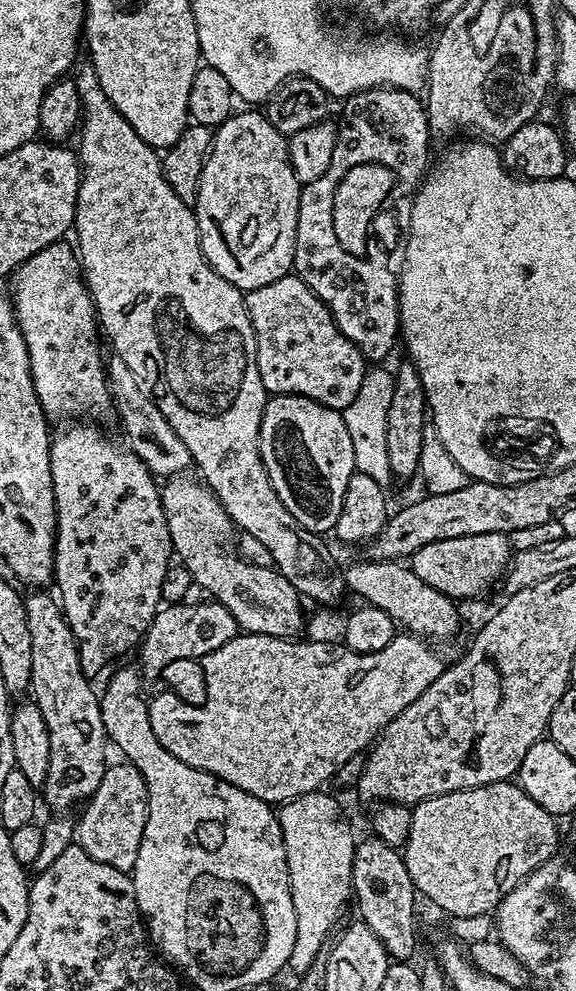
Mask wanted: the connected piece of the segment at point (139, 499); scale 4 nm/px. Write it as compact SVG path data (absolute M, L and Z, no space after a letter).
M76 422L71 426L65 427L68 428L65 432L56 432L52 437L52 449L50 450L50 474L52 475L52 481L54 482L54 502L56 503L56 549L54 550L54 570L52 571L54 577L54 588L58 593L58 603L61 608L64 609L64 619L68 621L68 625L70 626L70 630L72 631L73 636L76 637L77 641L79 641L78 647L80 650L80 665L82 666L82 670L88 677L96 678L96 675L99 674L100 671L103 670L104 667L107 666L111 660L116 660L119 658L123 652L128 652L137 647L143 641L144 635L148 633L148 627L152 625L152 620L155 618L156 613L160 611L162 607L162 601L160 599L160 595L162 594L162 582L166 578L166 570L170 567L174 560L174 553L172 550L172 539L170 538L170 530L168 529L168 519L166 518L166 514L164 513L164 507L162 506L162 502L160 501L160 488L158 487L157 477L153 476L151 470L149 470L136 455L132 453L132 449L125 446L123 443L115 444L114 441L111 440L110 437L107 436L106 433L103 432L100 428L95 428L95 423L92 422Z

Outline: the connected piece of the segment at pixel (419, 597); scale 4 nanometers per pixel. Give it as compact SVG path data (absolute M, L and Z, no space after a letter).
M374 560L371 562L363 562L364 564L352 564L349 568L343 569L344 582L349 593L357 592L367 603L378 606L378 610L386 610L386 614L390 614L390 618L396 621L397 625L404 624L409 633L425 638L433 638L432 636L448 636L451 632L456 632L460 628L460 616L456 613L453 597L442 594L438 590L434 590L434 586L426 586L426 582L422 582L422 578L418 578L418 574L414 574L411 567L405 566L400 562L390 560Z

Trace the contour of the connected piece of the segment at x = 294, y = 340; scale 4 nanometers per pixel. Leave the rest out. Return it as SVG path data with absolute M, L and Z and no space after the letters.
M289 274L245 295L256 335L256 361L262 386L272 396L305 396L327 408L342 410L362 386L366 361L360 348L338 330L332 311L299 276Z

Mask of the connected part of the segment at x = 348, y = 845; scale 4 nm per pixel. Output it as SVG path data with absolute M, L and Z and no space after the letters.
M317 790L288 800L279 805L278 815L286 846L286 866L296 923L294 950L290 950L287 967L293 968L296 974L303 974L325 951L333 935L332 927L339 922L344 907L347 904L349 907L353 899L352 863L358 836L344 821L339 802L328 790Z

